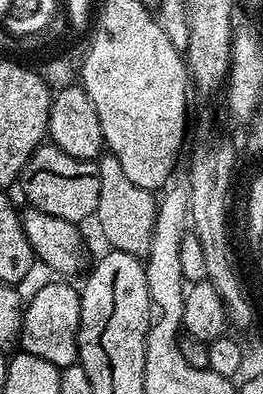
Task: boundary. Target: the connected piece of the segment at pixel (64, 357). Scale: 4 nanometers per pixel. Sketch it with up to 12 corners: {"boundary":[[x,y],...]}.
{"boundary":[[56,281],[26,300],[18,346],[77,362],[81,291]]}

